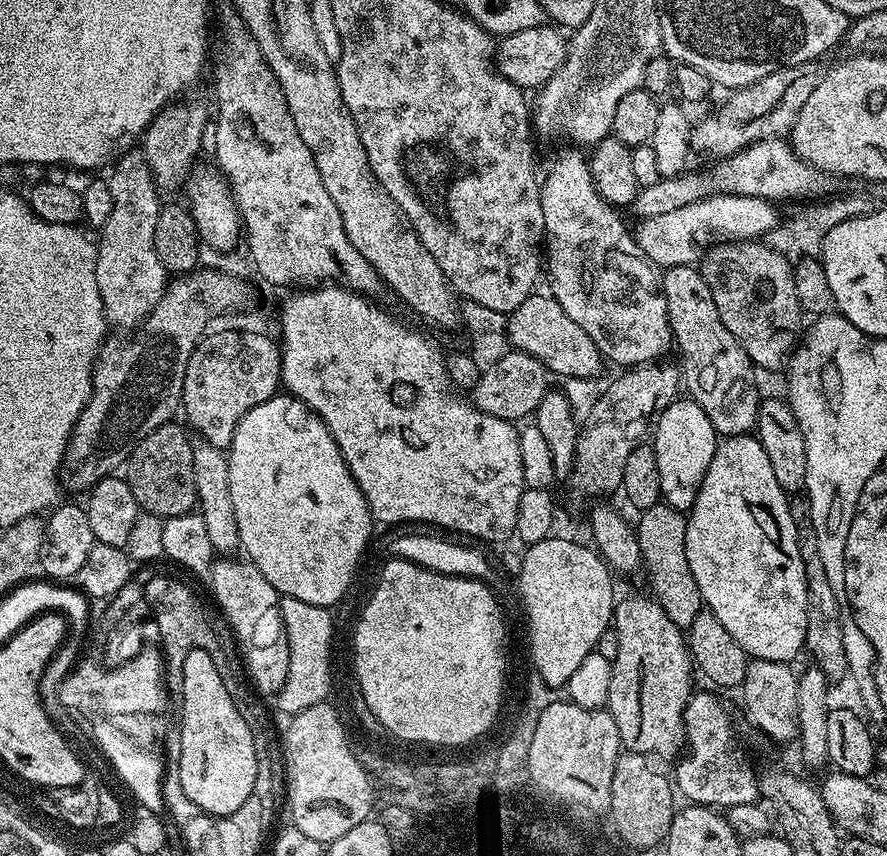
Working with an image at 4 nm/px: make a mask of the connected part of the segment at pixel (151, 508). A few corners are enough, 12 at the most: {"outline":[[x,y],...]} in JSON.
{"outline":[[169,422],[128,456],[136,503],[161,518],[197,507],[193,441]]}

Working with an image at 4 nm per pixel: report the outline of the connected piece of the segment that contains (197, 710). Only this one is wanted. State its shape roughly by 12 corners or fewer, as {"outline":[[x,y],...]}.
{"outline":[[206,650],[181,680],[184,788],[212,812],[255,790],[254,734]]}

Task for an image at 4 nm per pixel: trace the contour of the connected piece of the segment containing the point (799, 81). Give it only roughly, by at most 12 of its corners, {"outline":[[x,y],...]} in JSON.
{"outline":[[811,60],[735,89],[691,147],[725,158],[787,137],[822,72]]}

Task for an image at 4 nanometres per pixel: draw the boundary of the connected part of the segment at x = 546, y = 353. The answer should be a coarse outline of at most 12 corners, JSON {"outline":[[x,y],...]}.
{"outline":[[551,294],[508,316],[515,351],[549,373],[588,380],[602,357]]}

